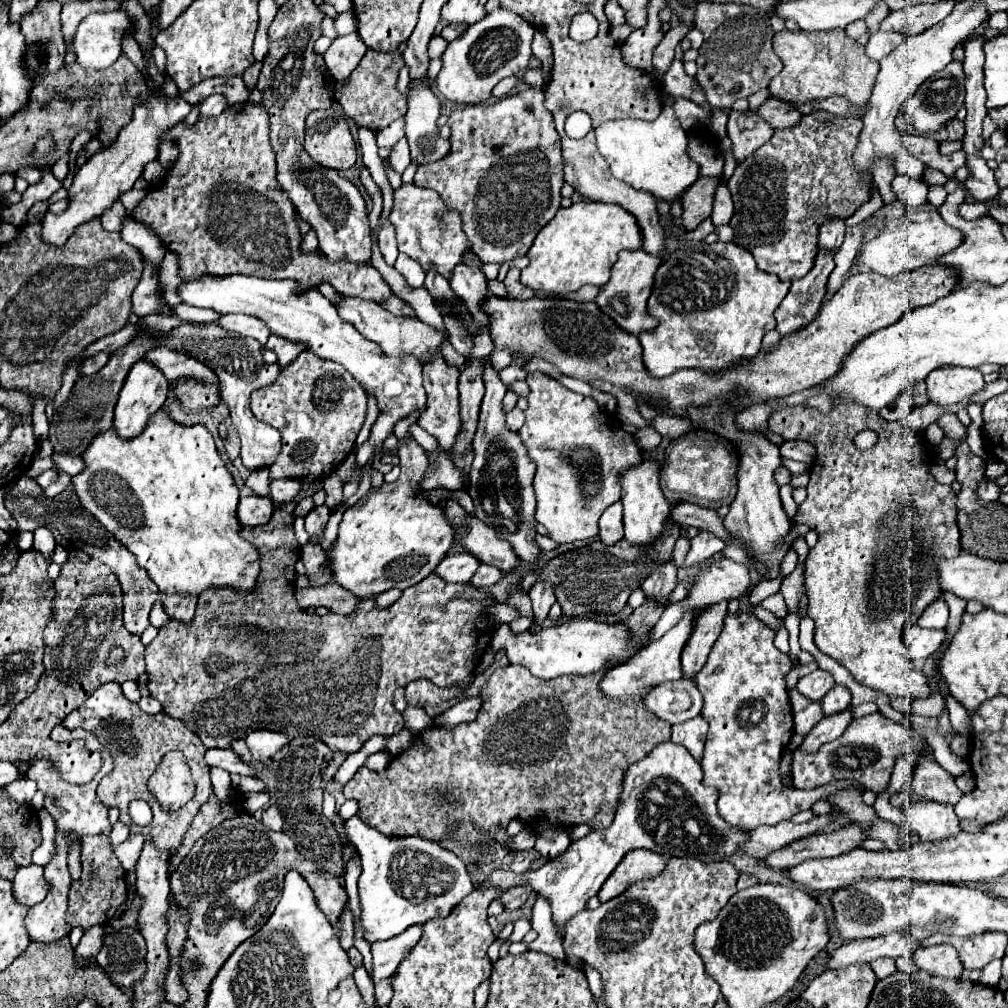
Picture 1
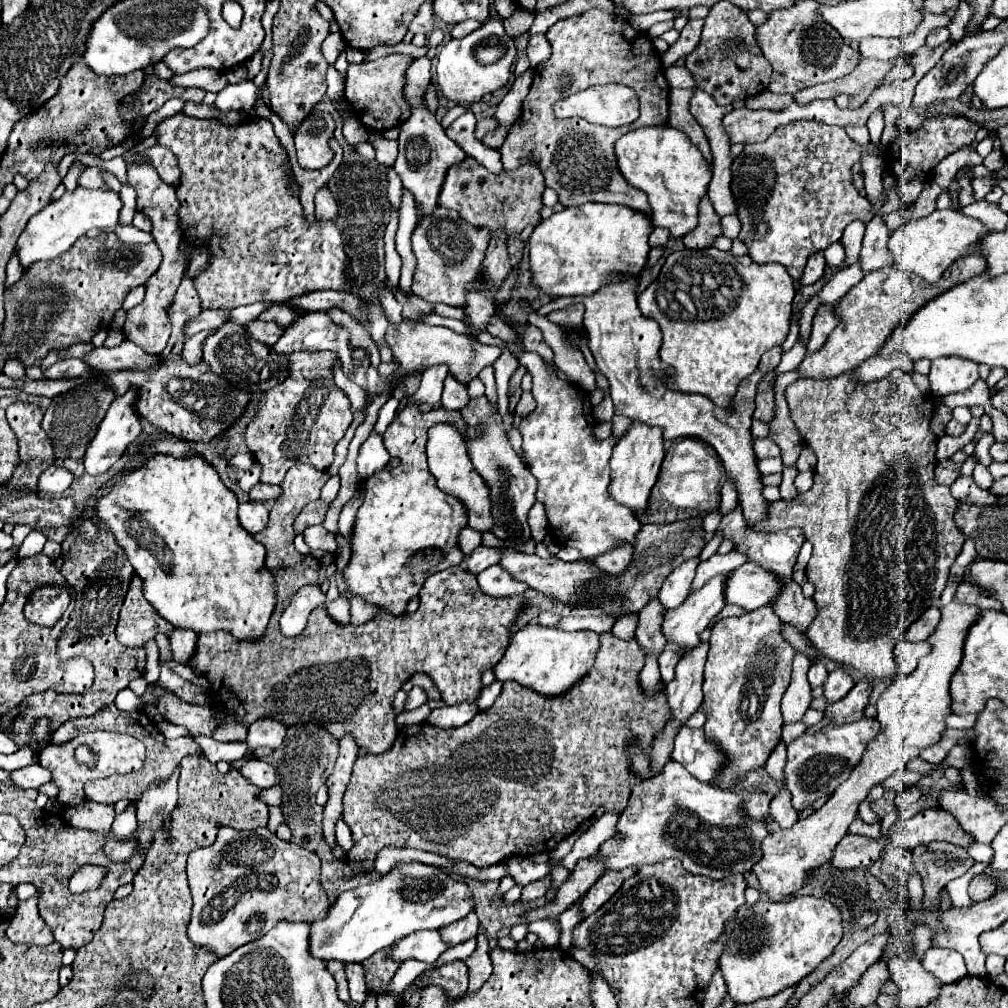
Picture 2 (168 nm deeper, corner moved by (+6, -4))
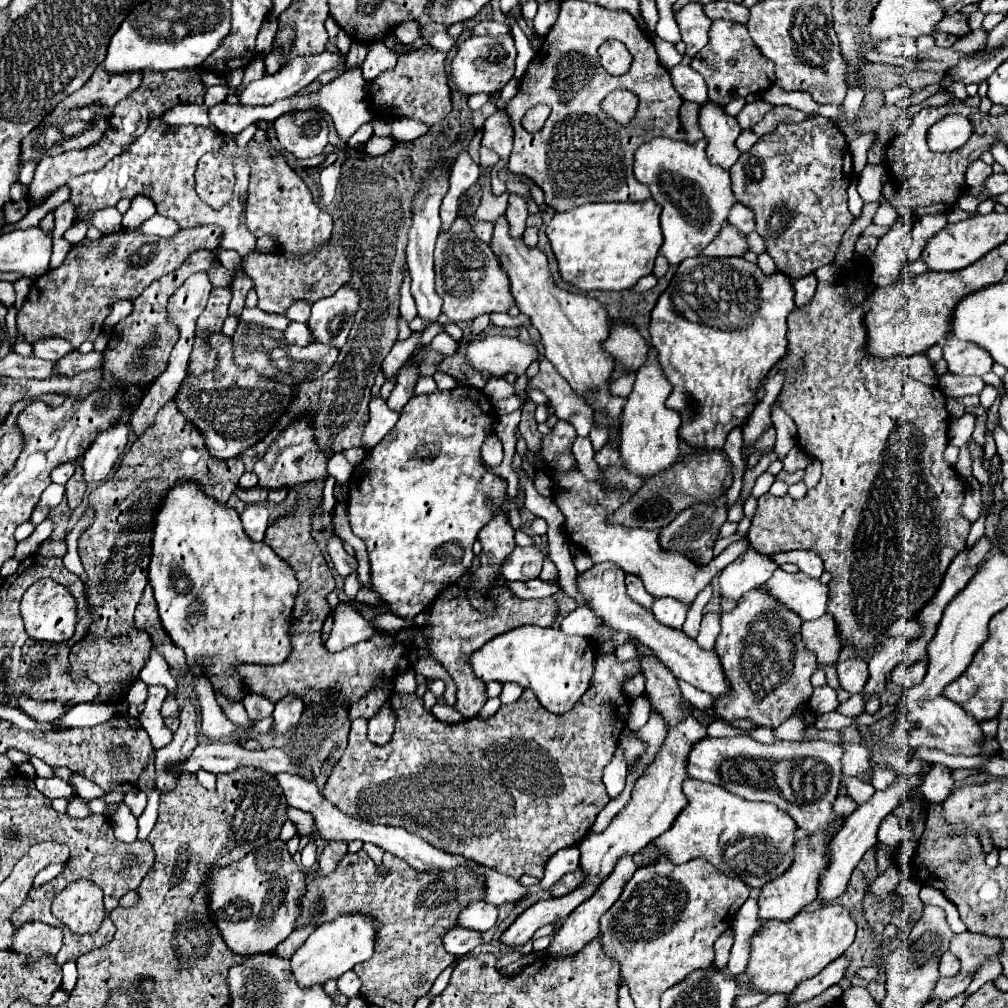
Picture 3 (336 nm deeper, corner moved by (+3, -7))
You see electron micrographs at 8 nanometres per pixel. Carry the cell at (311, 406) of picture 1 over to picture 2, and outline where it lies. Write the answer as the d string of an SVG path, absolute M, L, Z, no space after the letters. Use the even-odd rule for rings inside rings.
M299 351L289 355L289 375L275 387L261 393L255 417L245 427L245 441L255 459L265 465L265 481L279 485L285 473L297 463L309 463L325 471L333 463L333 449L351 425L351 403L333 381L333 367L339 361L333 351Z

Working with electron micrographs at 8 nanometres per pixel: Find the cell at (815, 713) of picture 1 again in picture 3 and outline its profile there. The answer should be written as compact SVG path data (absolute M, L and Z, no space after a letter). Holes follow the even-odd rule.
M820 686L820 688L814 688L814 694L810 698L810 708L816 712L816 714L826 714L826 712L834 712L836 706L840 702L836 702L836 690L830 688L830 686Z

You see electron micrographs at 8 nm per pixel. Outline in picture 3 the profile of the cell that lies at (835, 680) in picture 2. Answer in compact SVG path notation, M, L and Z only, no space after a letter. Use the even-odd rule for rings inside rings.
M862 656L850 658L846 662L838 662L836 664L838 670L838 678L844 690L848 690L850 694L862 694L864 684L868 680L868 662Z

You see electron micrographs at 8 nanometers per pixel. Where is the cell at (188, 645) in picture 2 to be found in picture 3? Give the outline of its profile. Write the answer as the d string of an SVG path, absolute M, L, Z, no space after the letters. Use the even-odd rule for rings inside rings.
M194 680L194 686L202 710L202 734L212 740L228 740L236 732L236 724L232 724L218 706L208 680Z

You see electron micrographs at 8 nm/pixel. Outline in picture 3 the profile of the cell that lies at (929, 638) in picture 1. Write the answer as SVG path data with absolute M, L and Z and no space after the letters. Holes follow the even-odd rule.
M926 660L916 662L912 666L900 664L900 666L896 666L892 670L892 682L898 684L900 688L912 688L914 684L920 684L922 682L924 674L926 674Z

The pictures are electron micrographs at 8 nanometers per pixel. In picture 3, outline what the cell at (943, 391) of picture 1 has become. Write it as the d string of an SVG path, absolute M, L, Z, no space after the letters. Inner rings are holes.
M958 338L946 340L944 358L948 362L948 372L956 376L984 376L994 364L992 356L988 356L984 348Z

